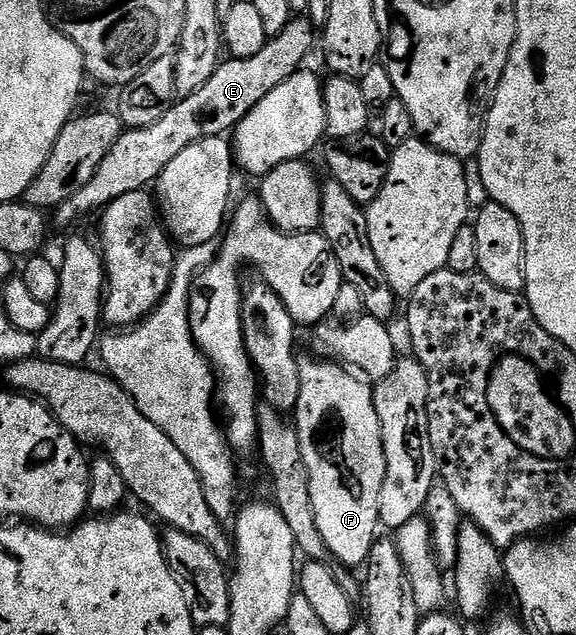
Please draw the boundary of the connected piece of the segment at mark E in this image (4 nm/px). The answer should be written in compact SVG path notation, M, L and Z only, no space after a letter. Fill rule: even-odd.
M308 17L290 18L287 28L283 28L279 36L269 39L263 48L259 48L259 52L255 52L255 56L222 61L211 80L207 80L199 92L174 101L173 107L159 116L155 124L138 130L126 129L115 142L115 148L103 156L103 164L99 164L91 181L83 184L71 200L57 207L55 217L58 224L69 226L84 214L96 215L104 211L106 206L119 200L119 196L127 196L127 192L152 187L161 177L163 168L167 168L167 164L171 164L183 148L191 148L191 144L204 138L220 138L236 130L243 116L247 116L247 112L251 112L251 108L255 108L267 92L279 88L283 80L306 65L305 57L313 50L313 33L315 27Z

